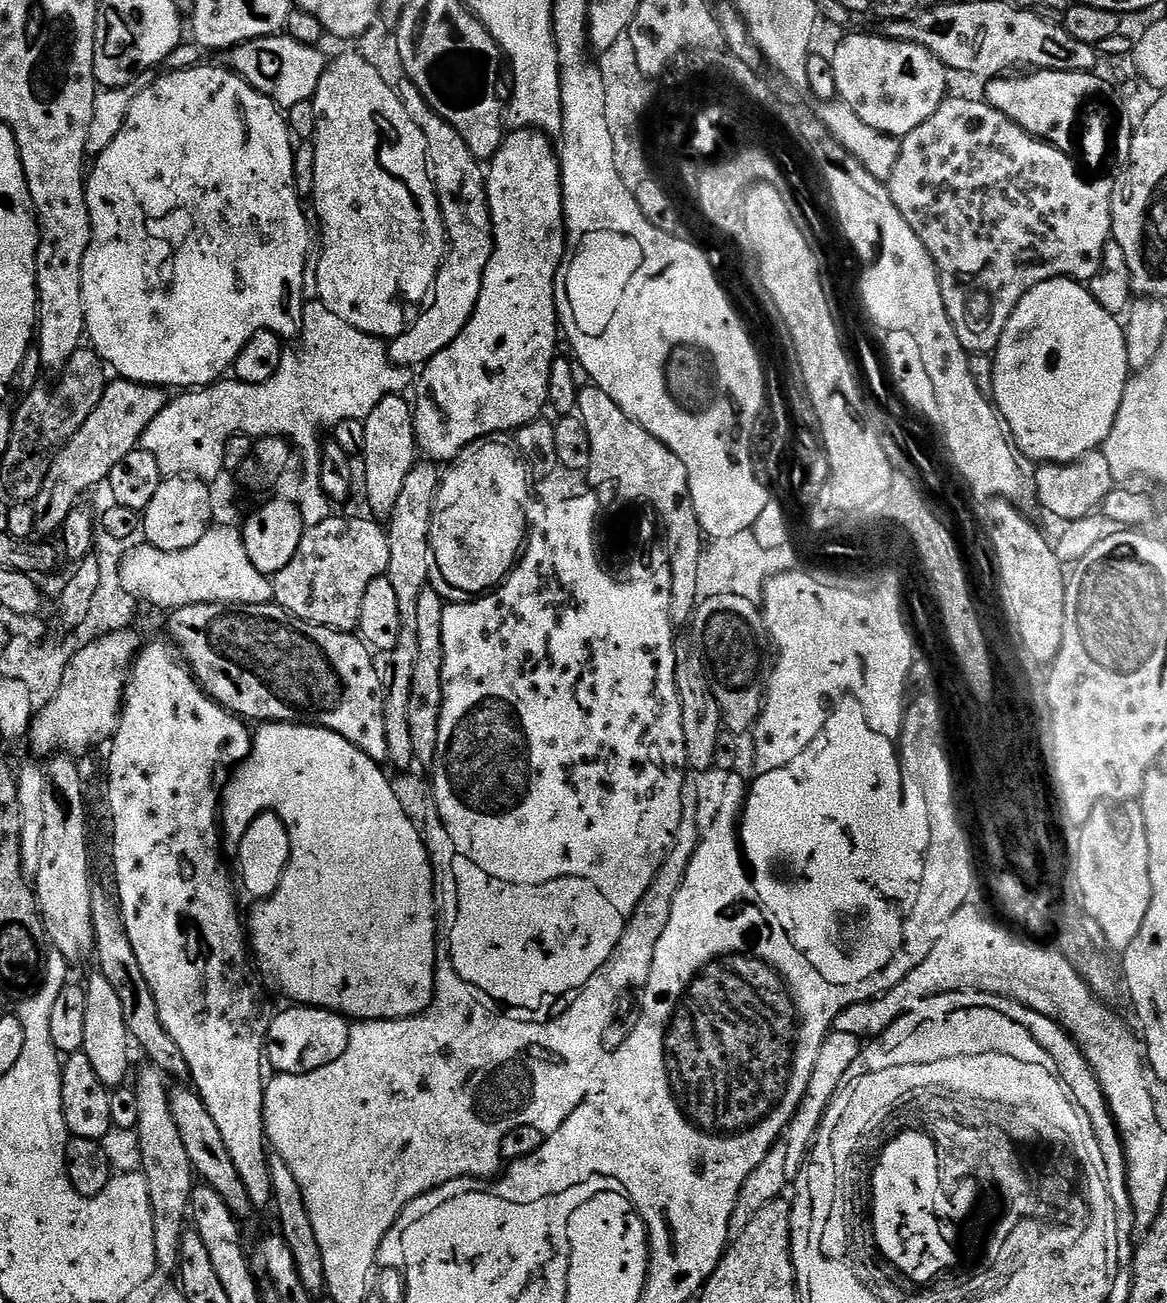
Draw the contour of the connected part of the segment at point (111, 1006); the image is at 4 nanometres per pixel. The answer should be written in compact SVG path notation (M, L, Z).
M94 972L84 989L87 1006L86 1030L83 1031L84 1046L82 1051L90 1058L99 1080L108 1089L114 1090L127 1078L130 1070L131 1032L128 1031L126 1026L121 999L115 993L114 986L111 986L103 973Z

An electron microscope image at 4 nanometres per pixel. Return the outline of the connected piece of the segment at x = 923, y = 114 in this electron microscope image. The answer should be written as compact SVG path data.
M883 34L877 36L845 35L830 56L834 68L839 99L879 132L888 136L908 136L926 118L933 116L938 106L949 95L949 69L930 50L921 44L889 40Z

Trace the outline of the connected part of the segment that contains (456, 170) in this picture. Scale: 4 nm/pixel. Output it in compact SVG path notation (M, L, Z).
M407 78L401 79L401 81L401 84L398 84L400 101L406 106L406 110L414 118L414 122L422 130L422 134L428 143L428 159L434 169L436 192L440 196L440 210L444 213L444 226L446 229L446 259L439 274L436 275L434 295L427 307L421 311L415 324L411 325L408 331L401 334L401 336L395 337L390 344L393 363L407 366L423 366L434 358L434 354L446 350L446 346L450 346L450 342L454 342L454 338L458 338L458 334L462 334L466 322L470 322L480 297L482 278L486 274L486 266L492 257L494 237L492 235L492 214L488 210L488 181L481 161L477 160L475 154L468 149L464 139L433 108L428 106L426 98L418 90L418 86Z

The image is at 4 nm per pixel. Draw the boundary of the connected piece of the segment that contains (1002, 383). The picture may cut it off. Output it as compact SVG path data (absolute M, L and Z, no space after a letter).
M1061 278L1047 280L1038 286L1034 286L1018 302L1018 306L1010 314L1010 318L1004 327L1004 333L1000 336L1000 344L996 347L993 362L994 392L991 399L998 409L1015 447L1025 457L1036 460L1035 462L1047 462L1049 464L1071 464L1074 460L1081 460L1089 452L1095 452L1103 445L1104 440L1110 434L1114 426L1116 415L1119 412L1119 404L1122 402L1125 388L1130 379L1130 367L1127 358L1127 342L1125 329L1117 317L1111 316L1097 300L1092 297L1091 291L1081 281Z

